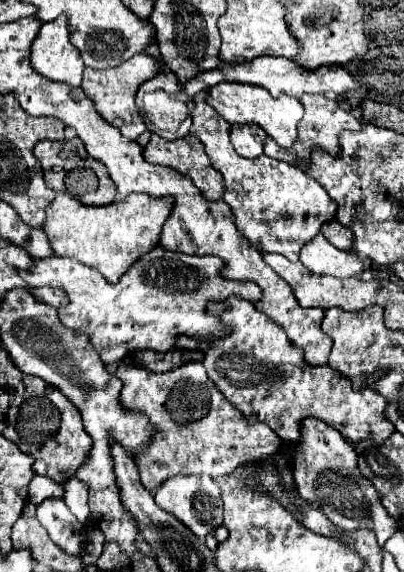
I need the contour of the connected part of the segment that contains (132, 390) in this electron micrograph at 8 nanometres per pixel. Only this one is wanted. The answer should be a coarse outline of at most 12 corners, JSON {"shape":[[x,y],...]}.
{"shape":[[125,359],[121,405],[147,415],[133,455],[157,491],[229,475],[281,439],[247,423],[201,363],[151,373]]}

